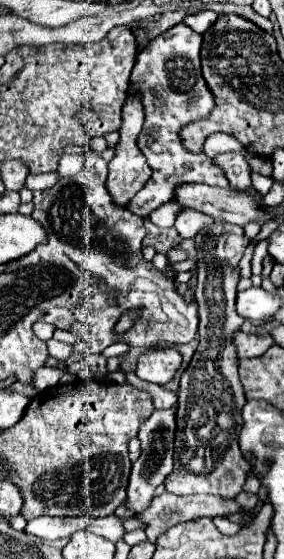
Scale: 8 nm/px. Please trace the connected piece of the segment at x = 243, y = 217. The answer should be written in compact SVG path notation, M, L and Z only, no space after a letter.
M180 185L176 189L176 199L180 205L202 211L214 221L226 221L244 227L250 221L264 223L266 211L256 205L252 195L244 195L232 189L208 187L208 185Z

